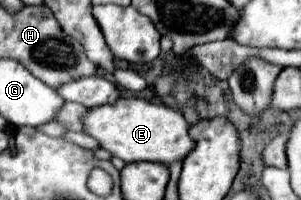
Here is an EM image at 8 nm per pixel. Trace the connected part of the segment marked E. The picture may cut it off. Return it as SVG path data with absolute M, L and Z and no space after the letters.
M119 98L115 104L105 104L93 108L85 118L85 134L101 142L105 150L123 162L157 162L173 164L183 160L195 146L195 140L189 136L191 124L183 118L181 112L165 106L163 102L149 102L143 98Z

